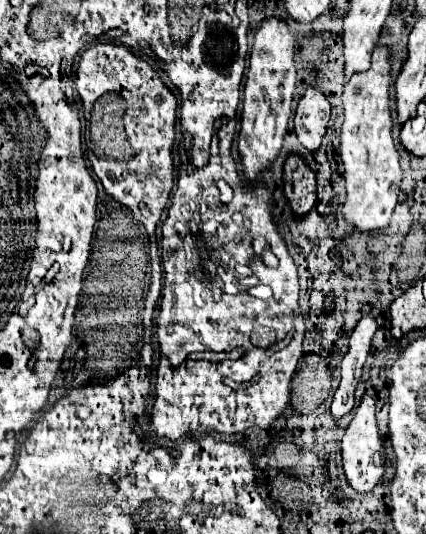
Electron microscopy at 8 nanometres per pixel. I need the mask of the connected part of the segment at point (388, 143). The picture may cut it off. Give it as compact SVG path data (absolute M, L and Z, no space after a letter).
M375 47L371 67L363 73L355 73L343 89L343 125L339 155L345 169L347 199L343 205L343 217L353 231L375 233L389 225L393 209L399 197L401 167L399 153L391 135L391 111L389 111L389 51Z

